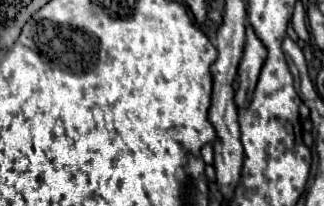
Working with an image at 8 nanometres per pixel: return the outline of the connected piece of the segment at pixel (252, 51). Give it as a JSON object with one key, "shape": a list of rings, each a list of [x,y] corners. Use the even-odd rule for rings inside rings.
{"shape":[[[248,26],[246,28],[246,48],[244,48],[244,56],[240,60],[238,66],[238,90],[234,96],[234,102],[238,108],[246,108],[252,92],[256,88],[256,80],[260,74],[260,68],[266,60],[266,48],[264,44],[256,38],[254,30]]]}

